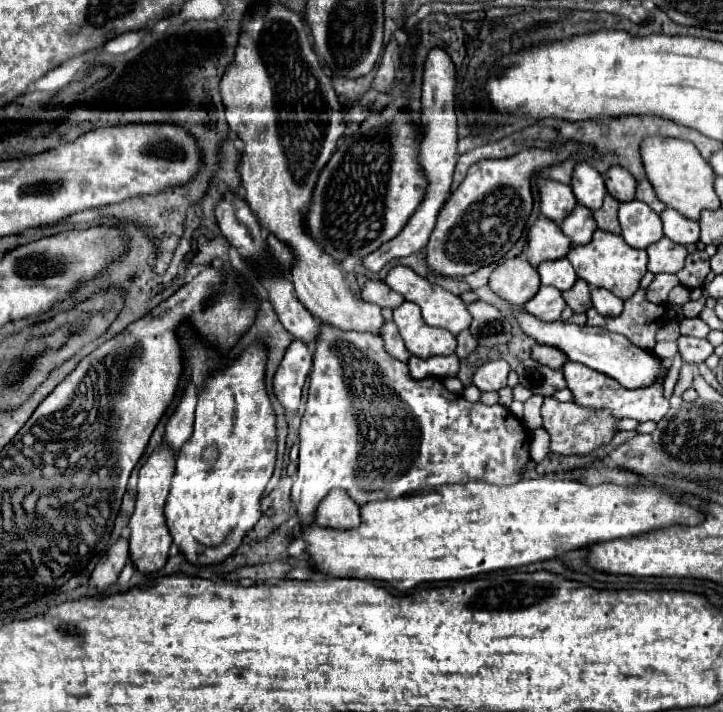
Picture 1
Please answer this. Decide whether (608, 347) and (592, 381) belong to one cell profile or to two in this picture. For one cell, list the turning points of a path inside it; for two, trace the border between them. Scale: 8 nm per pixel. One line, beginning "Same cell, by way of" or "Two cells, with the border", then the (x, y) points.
Two cells, with the border (568, 359), (614, 378), (625, 388), (637, 389), (650, 386), (652, 383)

